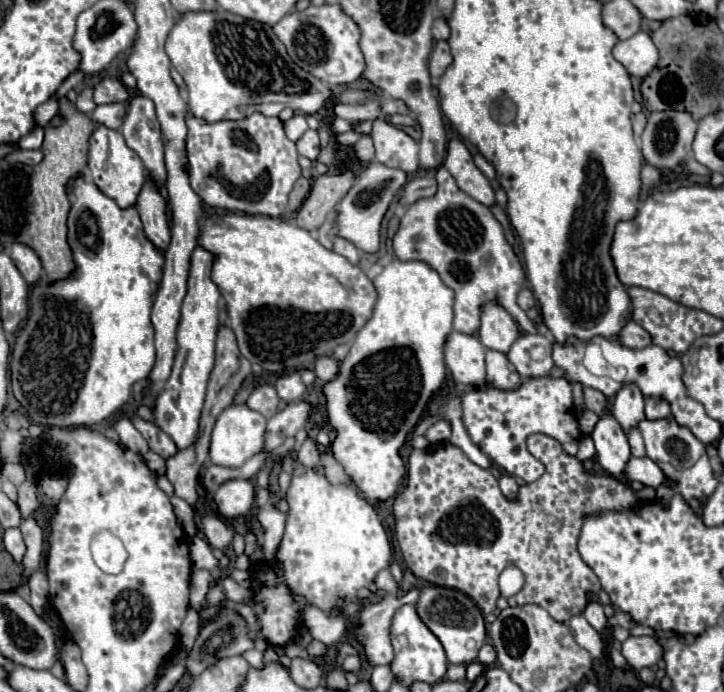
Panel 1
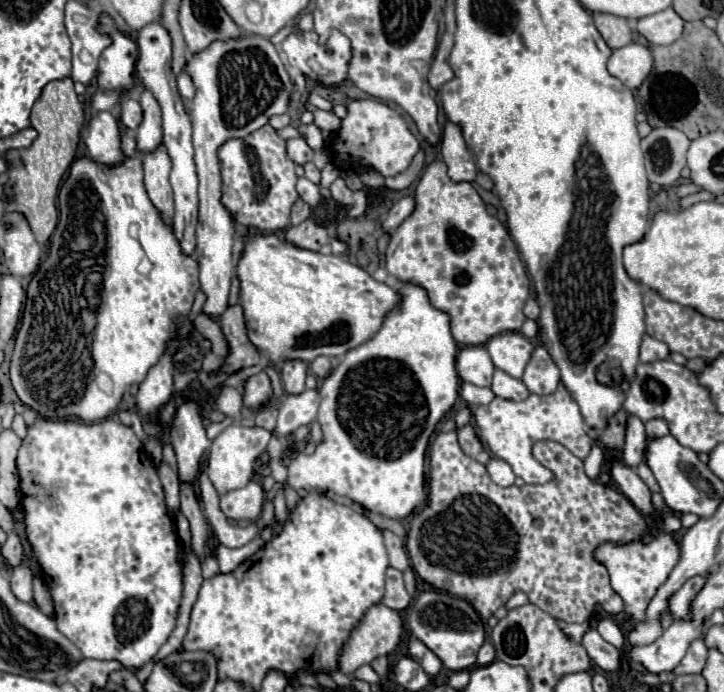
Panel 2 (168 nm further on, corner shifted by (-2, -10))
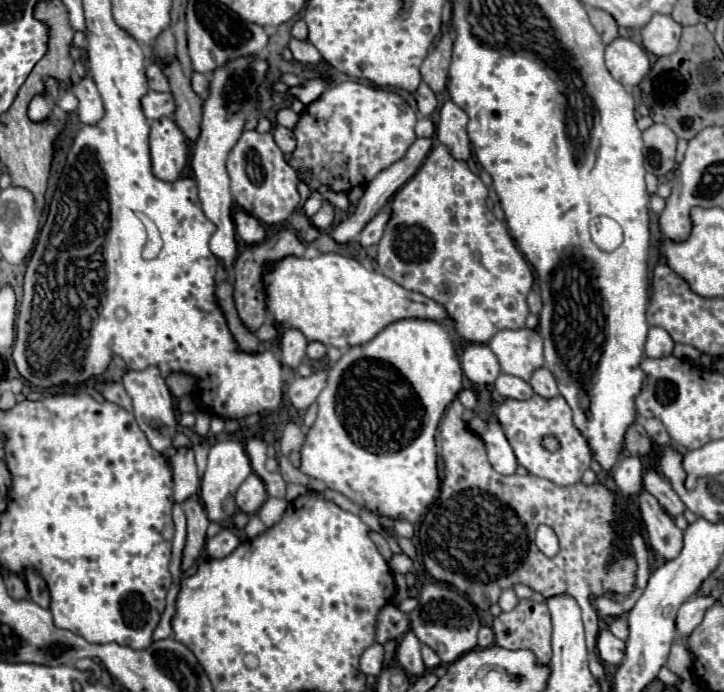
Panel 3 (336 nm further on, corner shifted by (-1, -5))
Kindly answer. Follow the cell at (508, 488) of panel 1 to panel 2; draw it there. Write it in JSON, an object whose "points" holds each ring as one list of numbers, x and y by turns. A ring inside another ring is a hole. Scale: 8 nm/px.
{"points":[[491,458,487,462,487,470,489,470,491,480,499,486,511,486,515,482,515,474,513,474,511,466,501,458]]}

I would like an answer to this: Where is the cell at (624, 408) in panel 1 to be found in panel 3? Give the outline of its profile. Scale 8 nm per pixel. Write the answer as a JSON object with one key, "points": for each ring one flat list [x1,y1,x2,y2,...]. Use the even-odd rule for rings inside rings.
{"points":[[630,455,628,459,622,459,614,469,612,477,620,489,622,495,636,495,642,489,642,463,636,455]]}

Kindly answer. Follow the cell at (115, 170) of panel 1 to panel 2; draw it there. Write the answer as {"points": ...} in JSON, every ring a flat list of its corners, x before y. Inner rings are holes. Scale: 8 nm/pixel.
{"points":[[111,112,93,114,87,126,85,155,91,156,101,164,119,164,119,160,123,160,119,140,121,140,121,132,117,118]]}

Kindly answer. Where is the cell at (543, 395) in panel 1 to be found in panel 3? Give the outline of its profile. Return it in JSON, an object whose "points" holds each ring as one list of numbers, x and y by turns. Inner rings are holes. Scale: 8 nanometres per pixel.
{"points":[[534,395,526,401,504,399,502,403,494,403,494,419,502,425,518,463,536,477,548,479,556,485,574,485,582,479,582,473,592,463,586,437,574,427,570,405,560,395,554,399,542,399,540,395],[544,435,554,435,560,441,560,449,556,453,550,453,542,447]]}

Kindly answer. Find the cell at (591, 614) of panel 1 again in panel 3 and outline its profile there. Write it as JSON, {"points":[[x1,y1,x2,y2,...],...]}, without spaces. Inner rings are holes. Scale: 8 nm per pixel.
{"points":[[612,619,610,621,610,625,608,625,608,631,612,633,612,635,616,635,618,639,622,639,622,641,626,641,628,639,628,623,624,621,624,619]]}

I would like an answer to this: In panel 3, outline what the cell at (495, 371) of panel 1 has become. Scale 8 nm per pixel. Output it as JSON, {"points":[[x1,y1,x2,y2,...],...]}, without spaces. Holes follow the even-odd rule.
{"points":[[500,373,494,387,502,397,508,397,508,399,530,399,534,395,532,387,524,379,506,375,506,373]]}

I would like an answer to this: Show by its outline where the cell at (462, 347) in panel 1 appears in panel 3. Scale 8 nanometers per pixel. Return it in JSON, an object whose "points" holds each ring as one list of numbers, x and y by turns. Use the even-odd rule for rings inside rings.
{"points":[[468,345,462,353,462,371,474,385,492,385,500,375,496,355,488,345]]}

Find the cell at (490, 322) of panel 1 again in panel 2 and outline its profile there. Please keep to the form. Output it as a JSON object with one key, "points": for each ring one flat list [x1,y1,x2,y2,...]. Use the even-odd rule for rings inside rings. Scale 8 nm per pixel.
{"points":[[503,332,493,336,485,344,495,368,507,372,513,378,521,378,527,362,533,354,533,342,529,342,525,336,517,332]]}

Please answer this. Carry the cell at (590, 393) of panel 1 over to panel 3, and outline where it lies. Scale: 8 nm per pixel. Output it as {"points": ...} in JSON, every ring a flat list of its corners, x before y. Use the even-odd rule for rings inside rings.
{"points":[[634,421,624,435,624,449,630,455,648,455,648,435,640,421]]}

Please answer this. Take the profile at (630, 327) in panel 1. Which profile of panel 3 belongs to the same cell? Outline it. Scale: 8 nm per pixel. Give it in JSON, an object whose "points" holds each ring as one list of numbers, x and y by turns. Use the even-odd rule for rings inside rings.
{"points":[[650,327,648,341,646,341,646,347,644,347,646,357,666,357,666,355,672,353,672,349,674,349,672,337,660,327]]}

